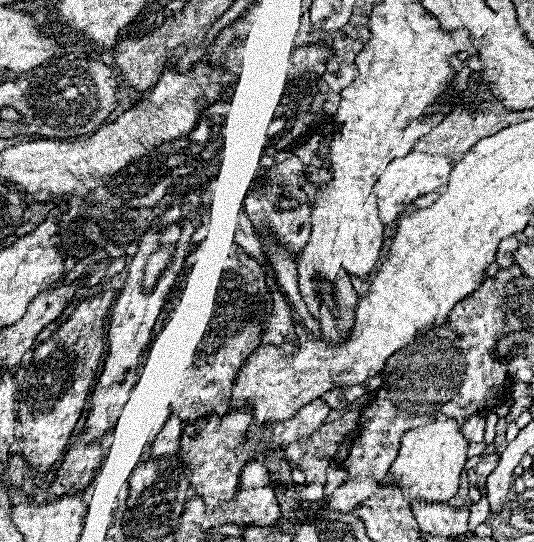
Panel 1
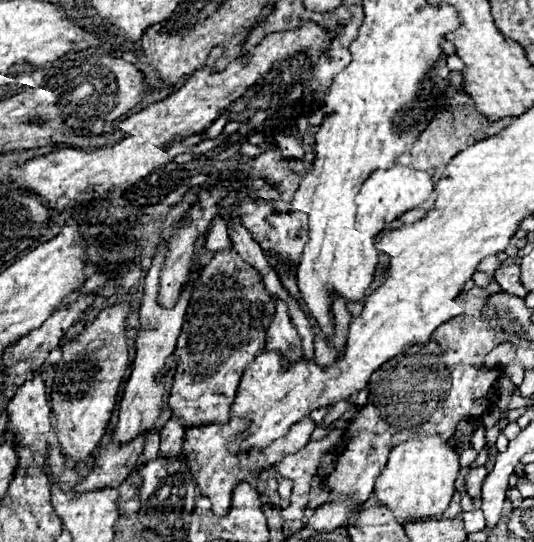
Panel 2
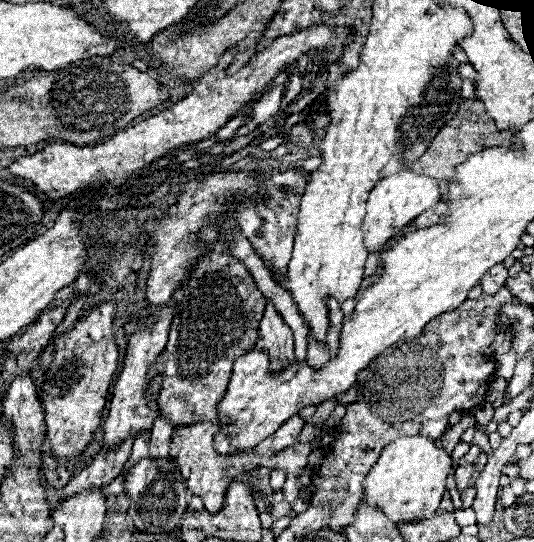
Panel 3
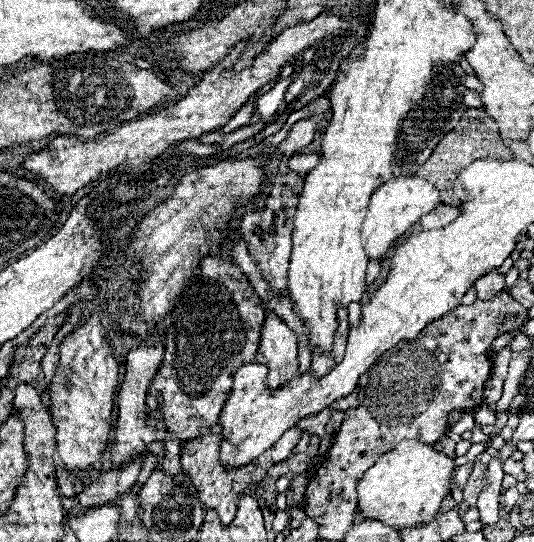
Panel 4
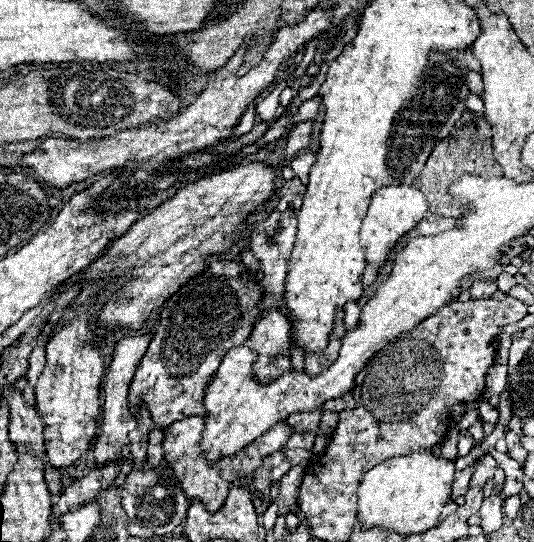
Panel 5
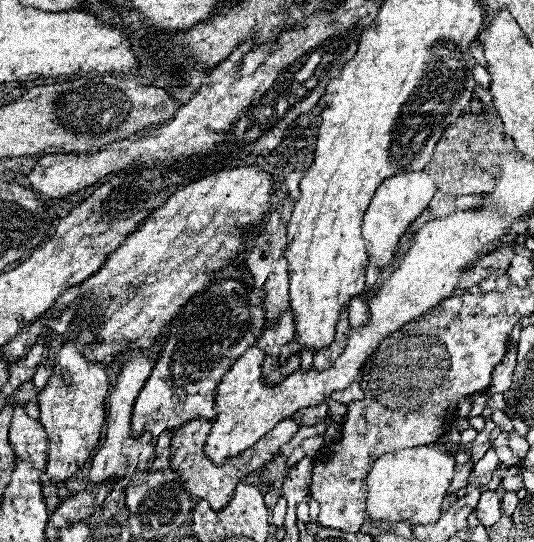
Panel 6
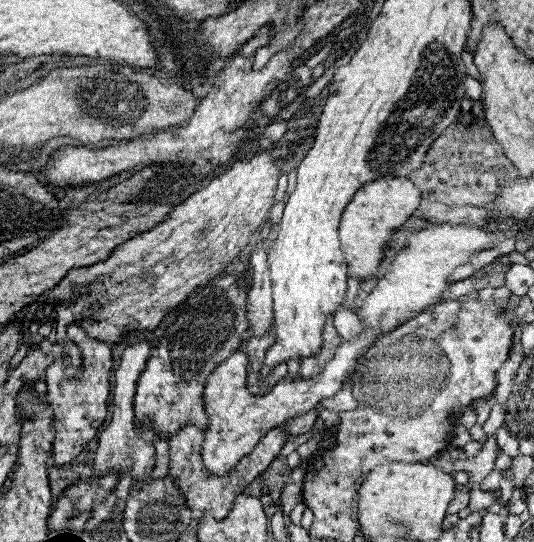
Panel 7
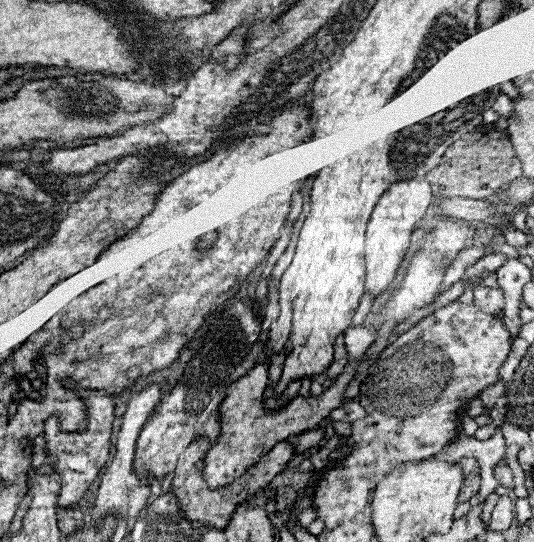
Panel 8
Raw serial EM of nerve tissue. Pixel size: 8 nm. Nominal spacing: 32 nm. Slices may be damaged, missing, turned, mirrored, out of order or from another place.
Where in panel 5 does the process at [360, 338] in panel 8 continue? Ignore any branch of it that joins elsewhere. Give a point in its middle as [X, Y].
[353, 312]

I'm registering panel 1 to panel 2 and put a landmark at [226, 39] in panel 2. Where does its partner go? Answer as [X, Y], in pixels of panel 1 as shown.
[191, 36]

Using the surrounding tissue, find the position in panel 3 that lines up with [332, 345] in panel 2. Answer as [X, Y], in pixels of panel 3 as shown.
[323, 340]

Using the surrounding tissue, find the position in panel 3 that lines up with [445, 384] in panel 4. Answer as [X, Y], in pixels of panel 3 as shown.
[448, 382]

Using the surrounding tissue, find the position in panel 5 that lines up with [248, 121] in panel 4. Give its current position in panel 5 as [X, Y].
[250, 128]

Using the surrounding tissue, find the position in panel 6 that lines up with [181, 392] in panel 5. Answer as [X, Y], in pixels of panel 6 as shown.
[195, 392]

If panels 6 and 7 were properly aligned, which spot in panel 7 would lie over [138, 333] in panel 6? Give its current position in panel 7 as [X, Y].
[141, 313]

